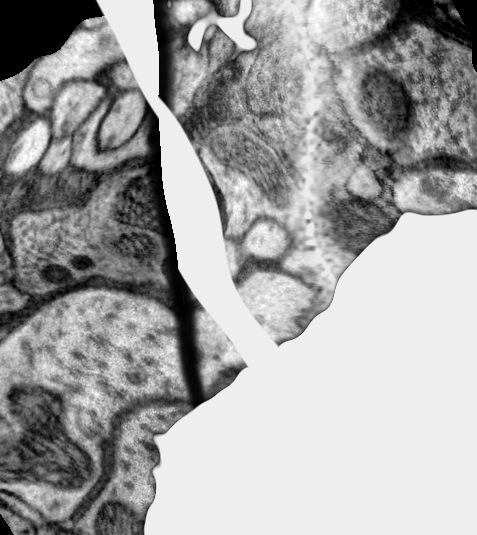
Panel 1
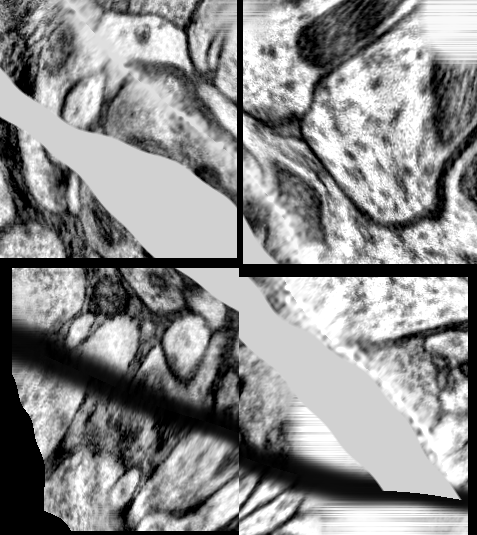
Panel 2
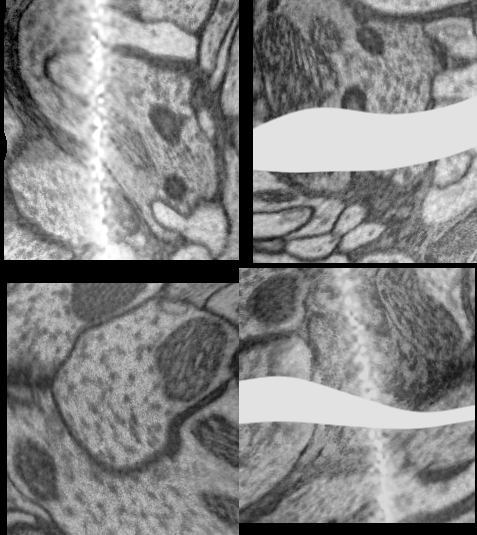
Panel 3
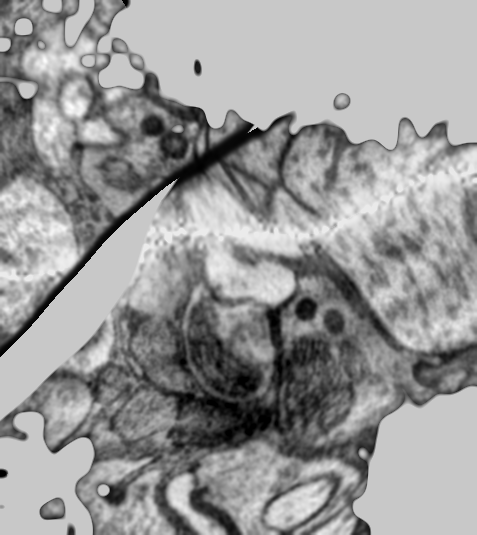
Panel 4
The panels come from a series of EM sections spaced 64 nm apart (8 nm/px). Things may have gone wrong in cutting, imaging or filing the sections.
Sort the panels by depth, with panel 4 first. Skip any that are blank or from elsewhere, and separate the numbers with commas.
4, 1, 3, 2

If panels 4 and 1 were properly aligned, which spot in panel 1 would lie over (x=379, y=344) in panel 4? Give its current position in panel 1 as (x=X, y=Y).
(x=120, y=275)

